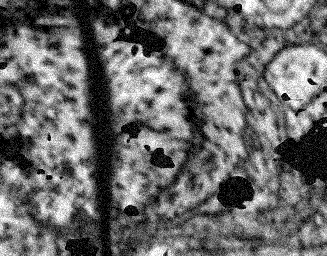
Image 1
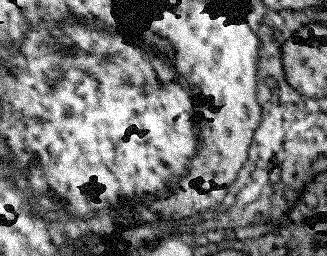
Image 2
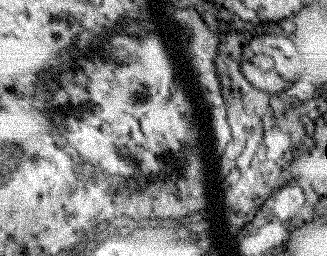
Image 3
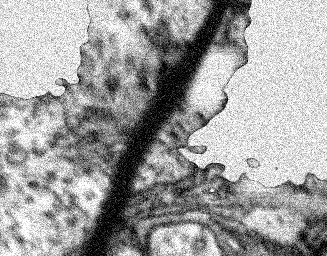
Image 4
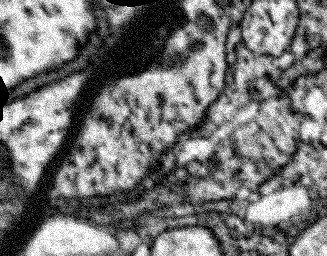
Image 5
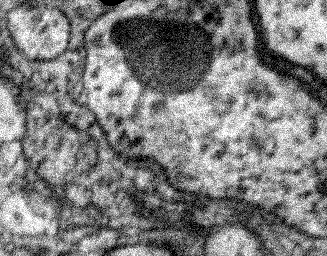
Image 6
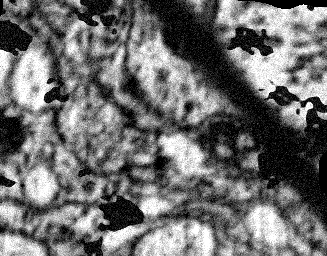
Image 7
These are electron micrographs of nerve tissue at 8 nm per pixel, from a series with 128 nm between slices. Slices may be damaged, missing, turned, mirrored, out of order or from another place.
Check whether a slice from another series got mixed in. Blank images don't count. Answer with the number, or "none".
none

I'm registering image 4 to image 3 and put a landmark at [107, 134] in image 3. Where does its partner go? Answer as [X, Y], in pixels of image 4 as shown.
[98, 162]

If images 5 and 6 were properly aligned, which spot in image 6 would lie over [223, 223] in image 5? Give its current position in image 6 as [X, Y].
[82, 242]

